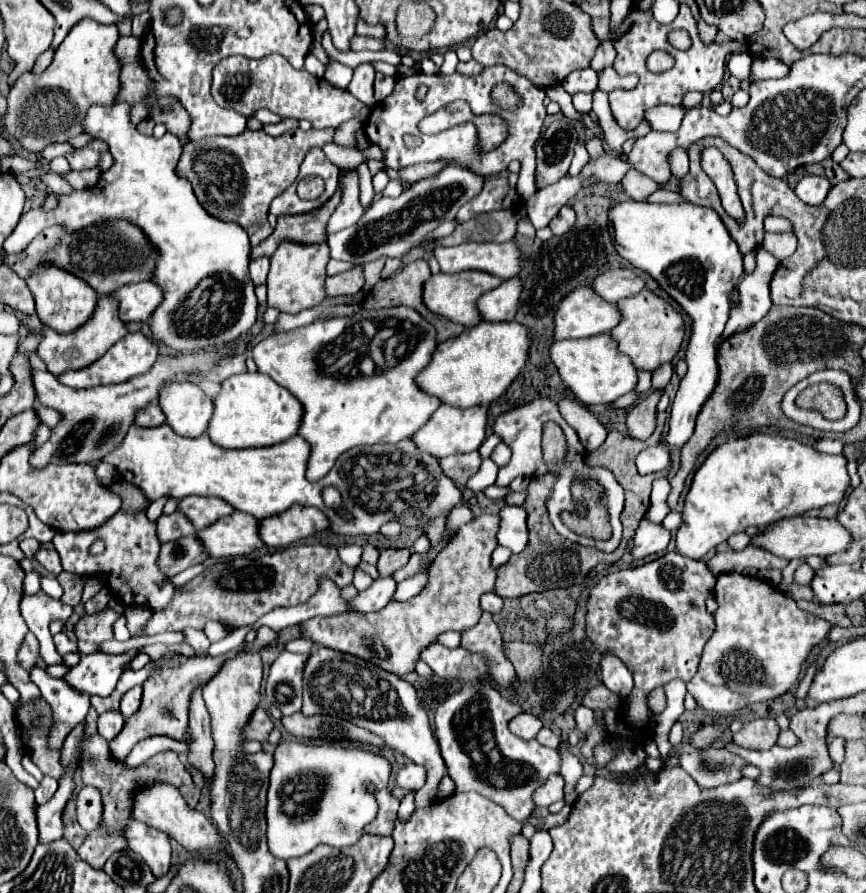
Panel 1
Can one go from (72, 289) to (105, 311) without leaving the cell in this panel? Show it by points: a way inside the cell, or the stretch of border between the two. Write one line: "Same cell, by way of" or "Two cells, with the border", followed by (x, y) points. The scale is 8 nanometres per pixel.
Two cells, with the border (45, 328), (50, 327), (61, 333), (70, 333), (76, 330), (84, 322), (87, 322), (87, 319), (90, 319), (91, 313), (94, 313), (99, 295)

